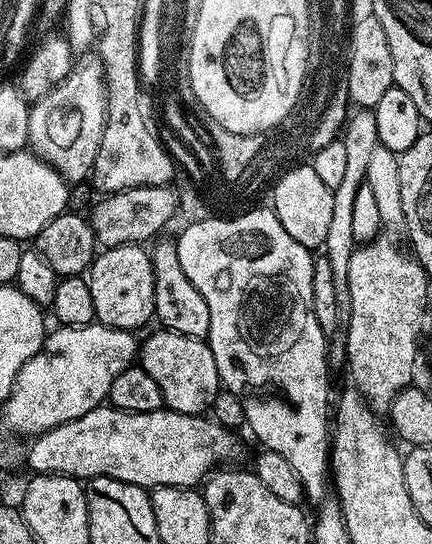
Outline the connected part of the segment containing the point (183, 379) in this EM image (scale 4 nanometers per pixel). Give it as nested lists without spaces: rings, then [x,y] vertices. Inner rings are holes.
[[[157,328],[146,342],[142,341],[139,365],[151,380],[155,380],[155,384],[159,384],[165,406],[180,414],[204,415],[223,388],[208,341],[176,334],[174,330]]]

